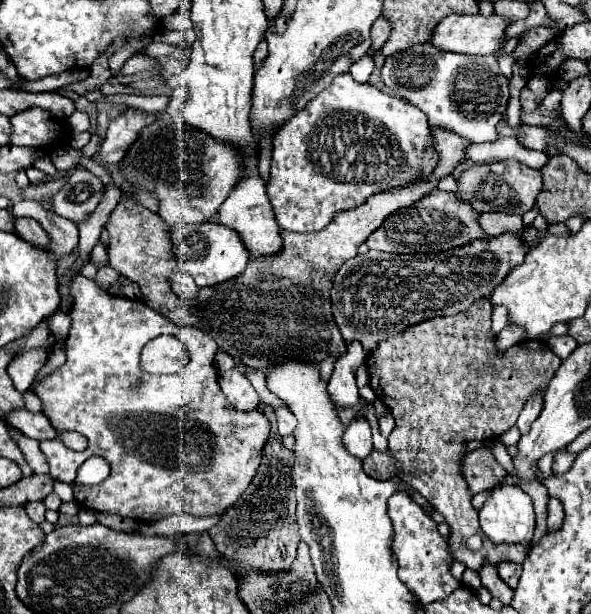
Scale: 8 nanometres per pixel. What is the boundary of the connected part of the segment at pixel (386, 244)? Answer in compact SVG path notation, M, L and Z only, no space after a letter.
M432 190L424 200L418 200L412 206L400 208L392 212L384 224L368 236L366 246L370 250L380 252L394 252L394 254L416 254L416 252L440 252L454 246L468 244L474 238L488 238L482 228L478 226L478 216L468 204L458 202L452 192Z

